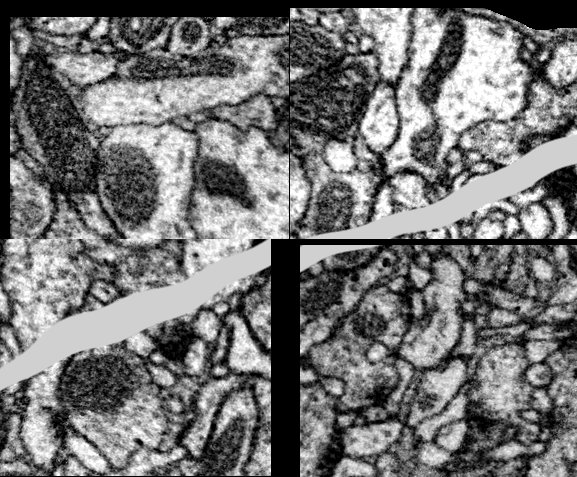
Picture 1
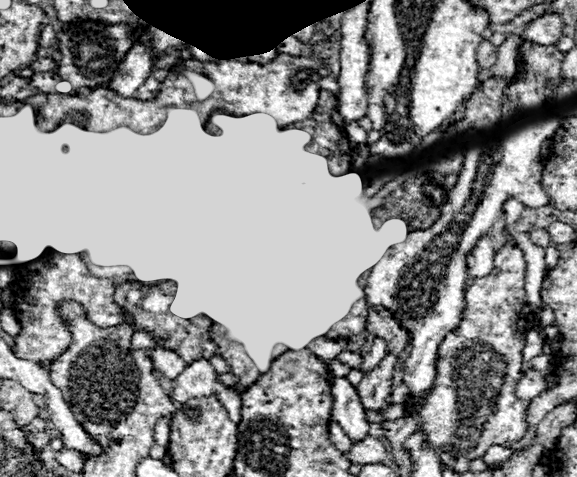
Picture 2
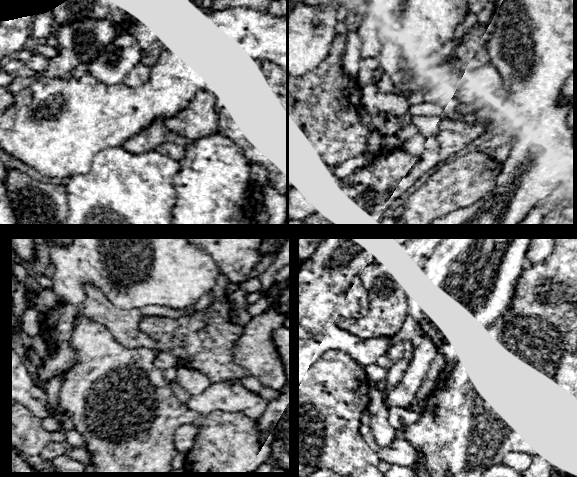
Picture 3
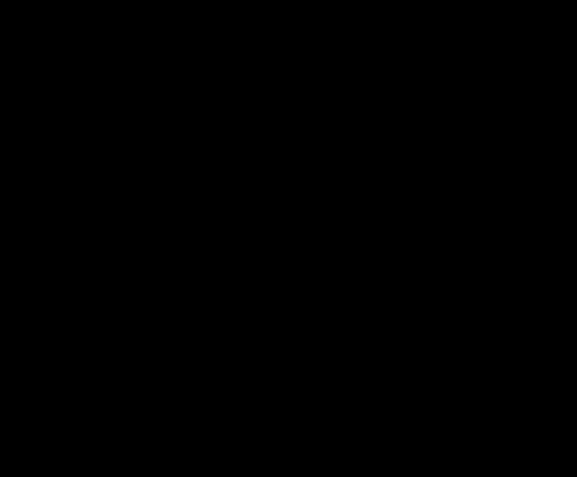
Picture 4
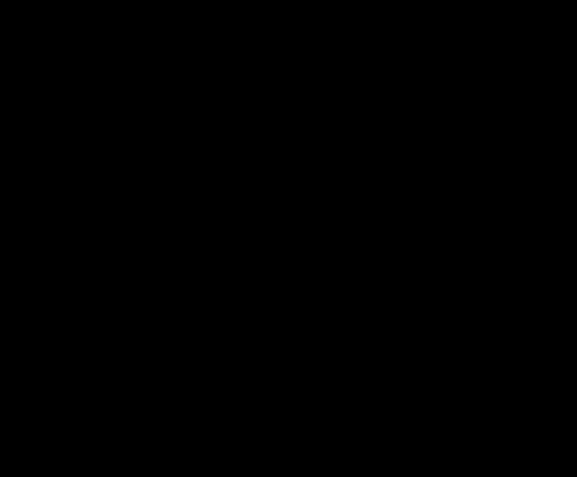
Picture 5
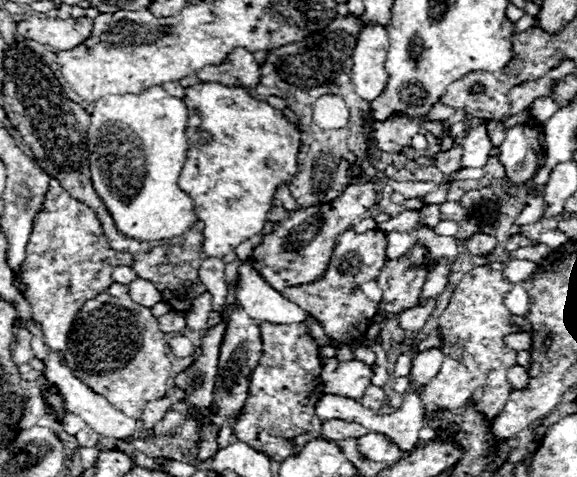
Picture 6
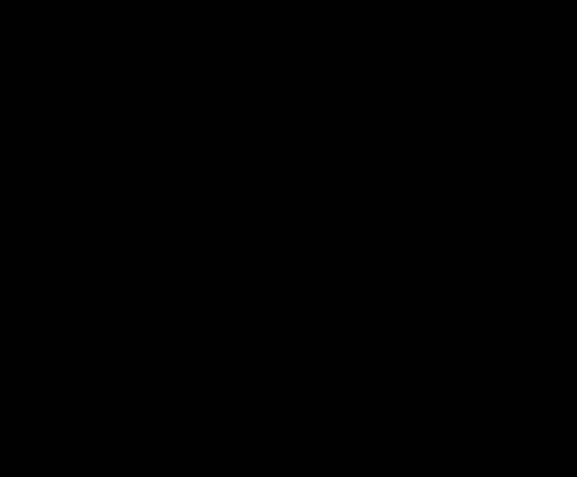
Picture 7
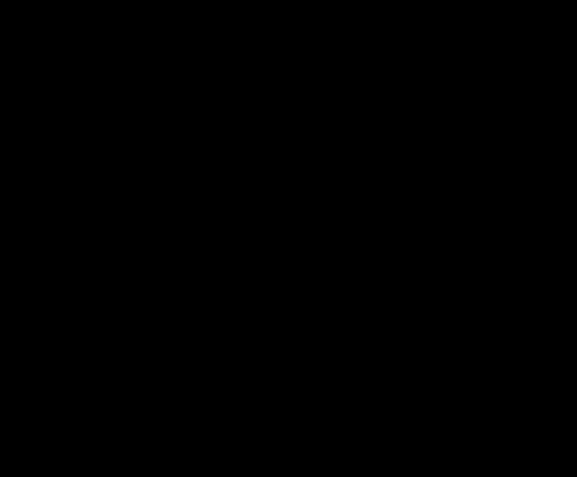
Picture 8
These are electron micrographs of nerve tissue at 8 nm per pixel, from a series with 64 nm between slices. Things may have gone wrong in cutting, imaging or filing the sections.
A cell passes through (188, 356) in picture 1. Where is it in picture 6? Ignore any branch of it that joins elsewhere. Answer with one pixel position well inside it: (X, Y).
(198, 318)

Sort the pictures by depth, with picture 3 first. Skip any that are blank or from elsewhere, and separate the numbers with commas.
3, 2, 6, 1

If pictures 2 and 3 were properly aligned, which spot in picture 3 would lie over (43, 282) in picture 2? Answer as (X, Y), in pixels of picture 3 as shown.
(67, 309)

